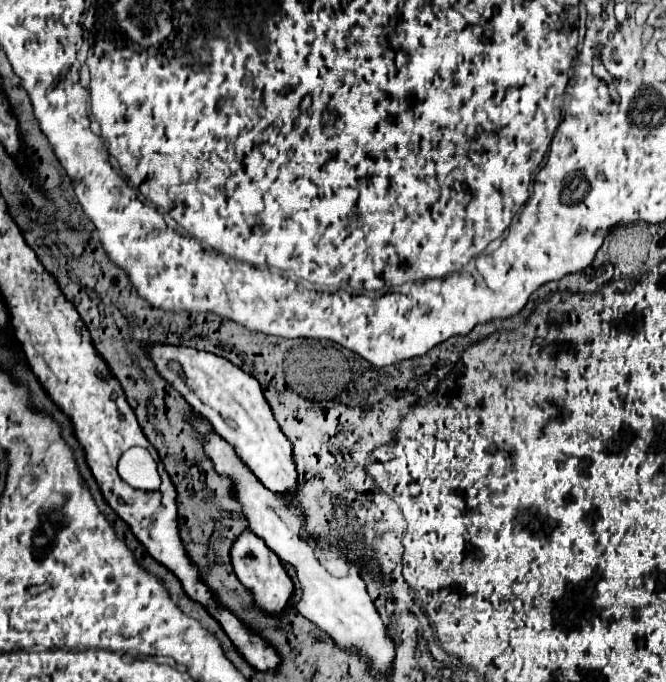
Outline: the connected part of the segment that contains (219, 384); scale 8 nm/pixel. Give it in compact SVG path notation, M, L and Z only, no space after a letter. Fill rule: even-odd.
M153 345L147 351L161 377L167 379L199 415L211 421L213 429L235 447L241 461L269 491L279 495L291 495L297 491L299 481L293 459L293 445L281 431L259 383L251 375L241 371L231 361L207 351L175 345ZM169 361L177 361L183 367L185 381L169 369Z

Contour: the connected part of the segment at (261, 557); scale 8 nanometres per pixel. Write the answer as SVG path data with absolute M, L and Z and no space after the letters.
M245 531L237 537L237 541L233 543L231 549L231 563L235 569L235 575L239 577L239 581L253 593L255 603L271 615L279 615L281 611L285 611L285 607L289 605L289 599L293 595L293 583L283 567L283 563L279 561L279 557L267 549L265 541L261 541L255 533Z

